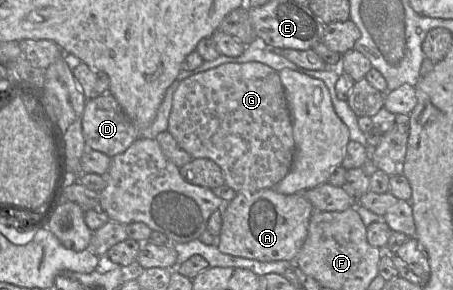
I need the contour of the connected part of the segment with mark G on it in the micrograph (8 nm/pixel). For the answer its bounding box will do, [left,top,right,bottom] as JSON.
[168,62,295,192]

